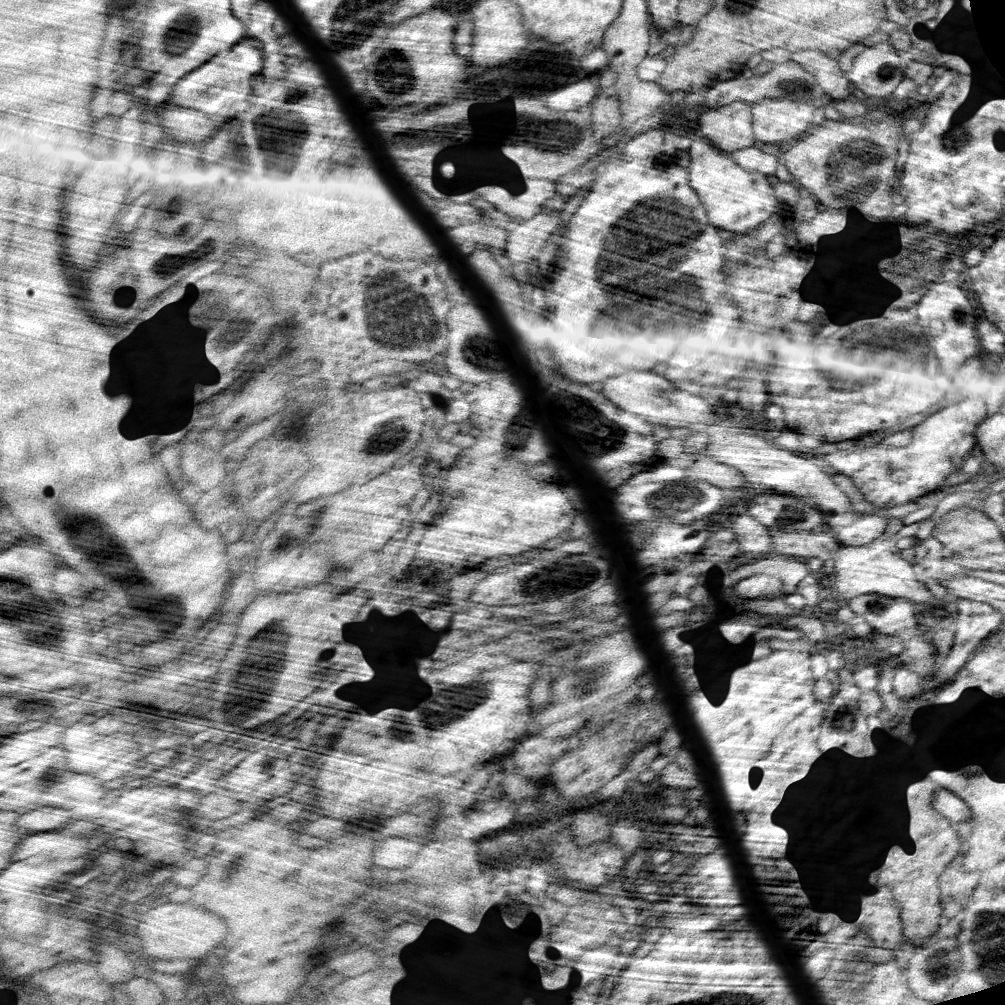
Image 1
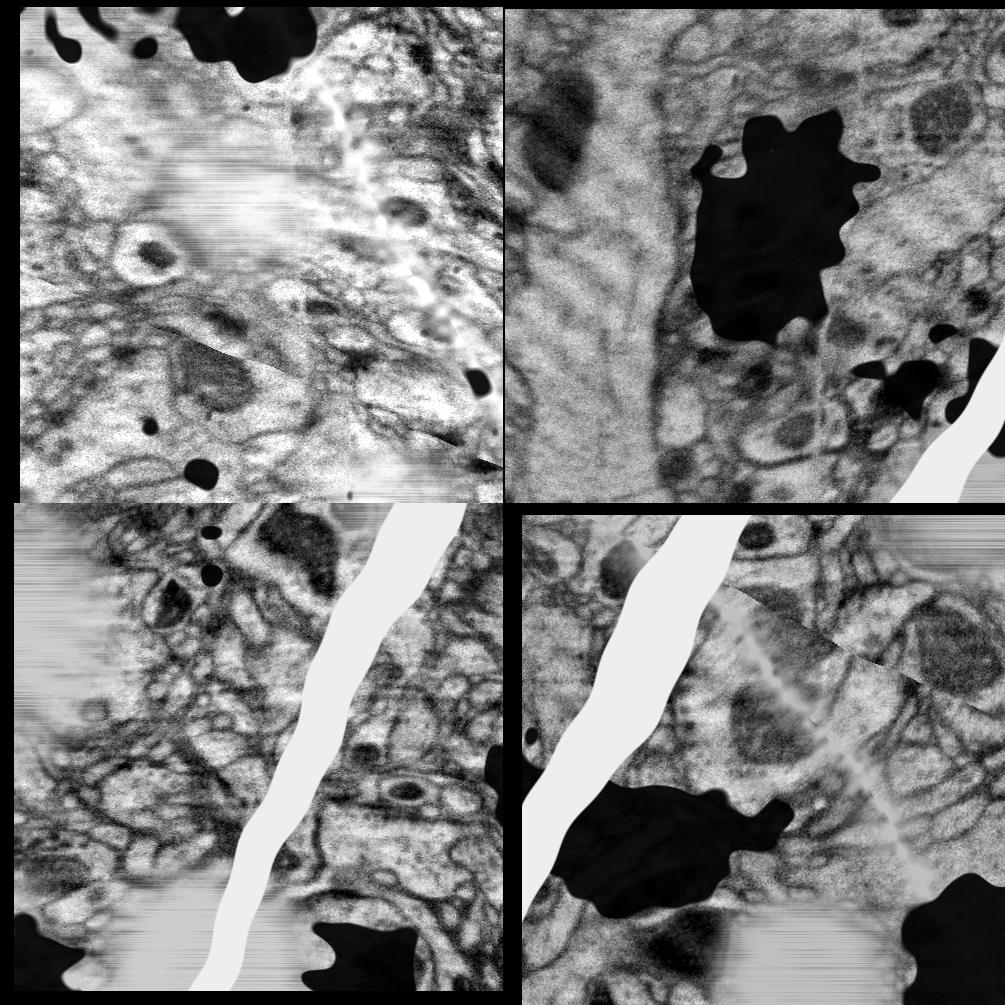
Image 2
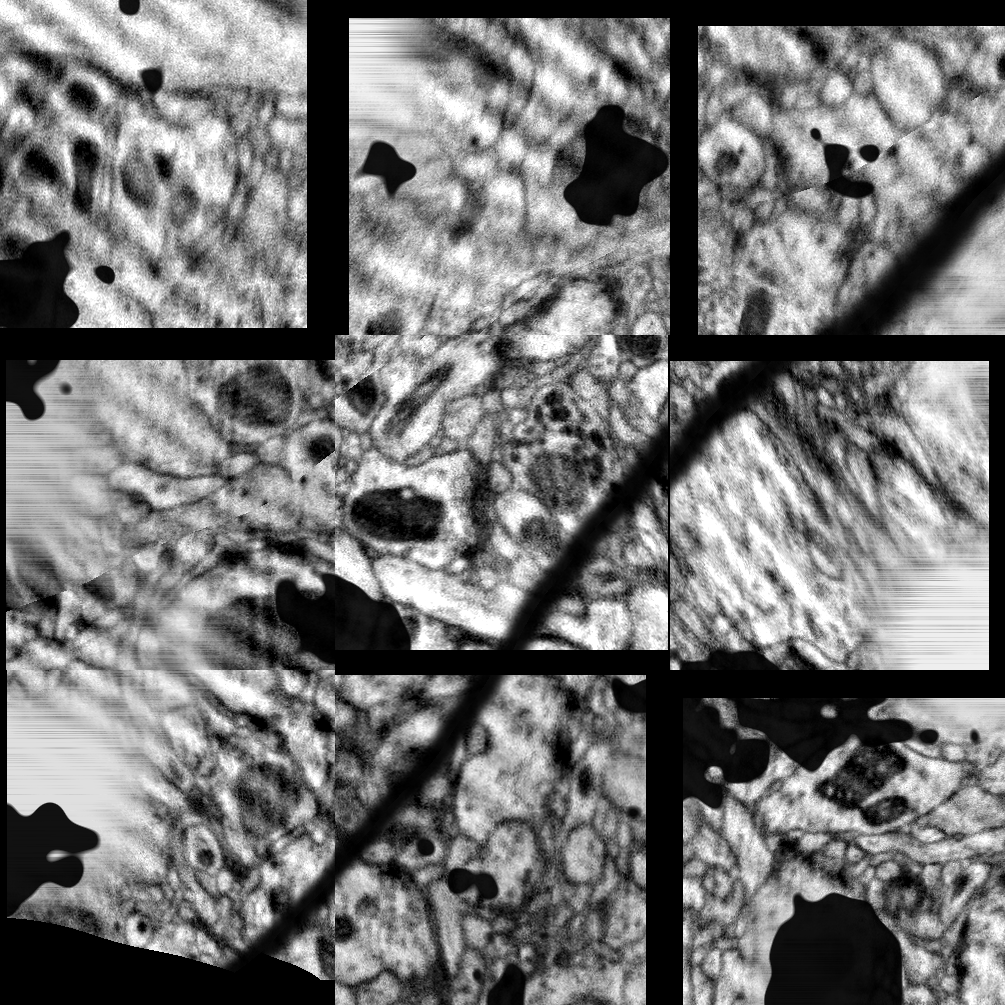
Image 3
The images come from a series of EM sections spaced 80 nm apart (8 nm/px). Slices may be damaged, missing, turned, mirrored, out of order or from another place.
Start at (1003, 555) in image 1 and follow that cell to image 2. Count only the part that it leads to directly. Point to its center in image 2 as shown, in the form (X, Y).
(444, 699)

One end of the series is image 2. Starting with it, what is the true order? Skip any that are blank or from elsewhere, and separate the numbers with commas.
2, 3, 1

